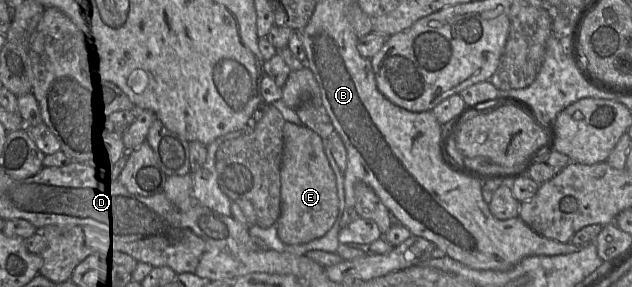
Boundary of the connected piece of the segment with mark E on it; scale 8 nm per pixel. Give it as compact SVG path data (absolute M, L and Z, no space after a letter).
M285 122L280 167L281 211L276 221L279 238L286 244L305 244L324 236L336 223L340 200L336 177L324 153L323 138L304 125Z

